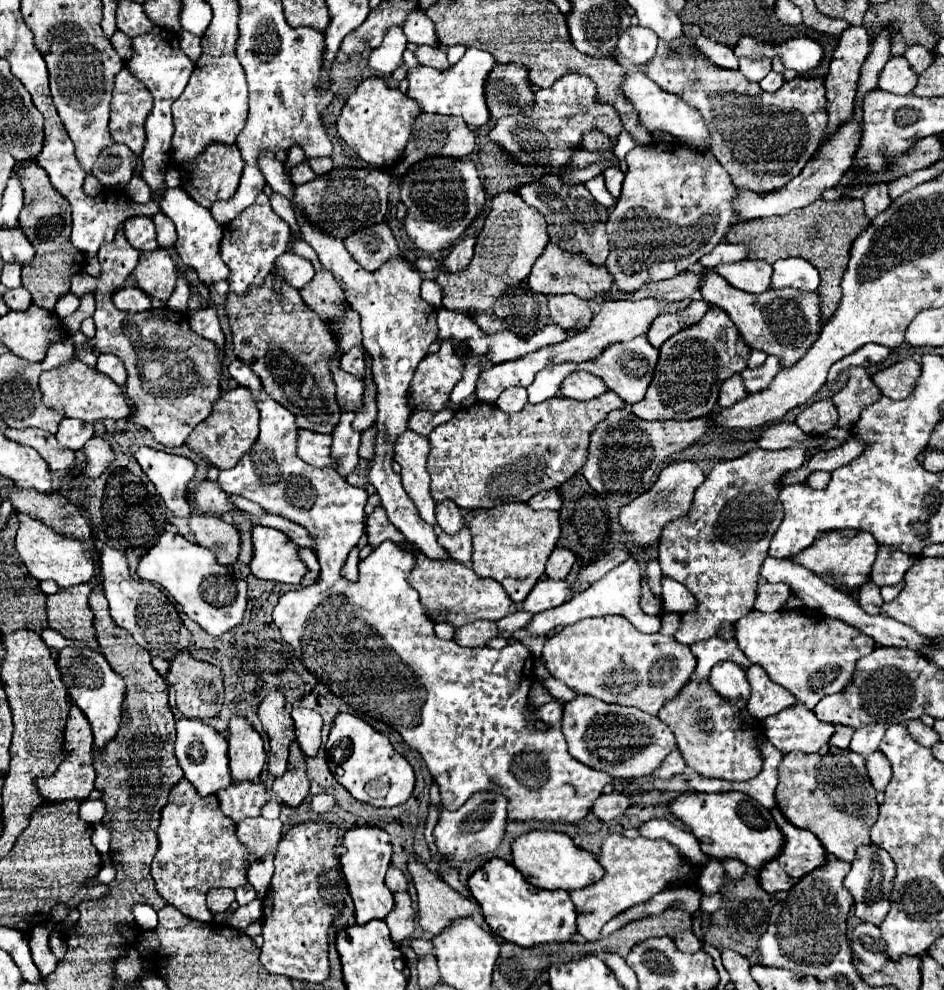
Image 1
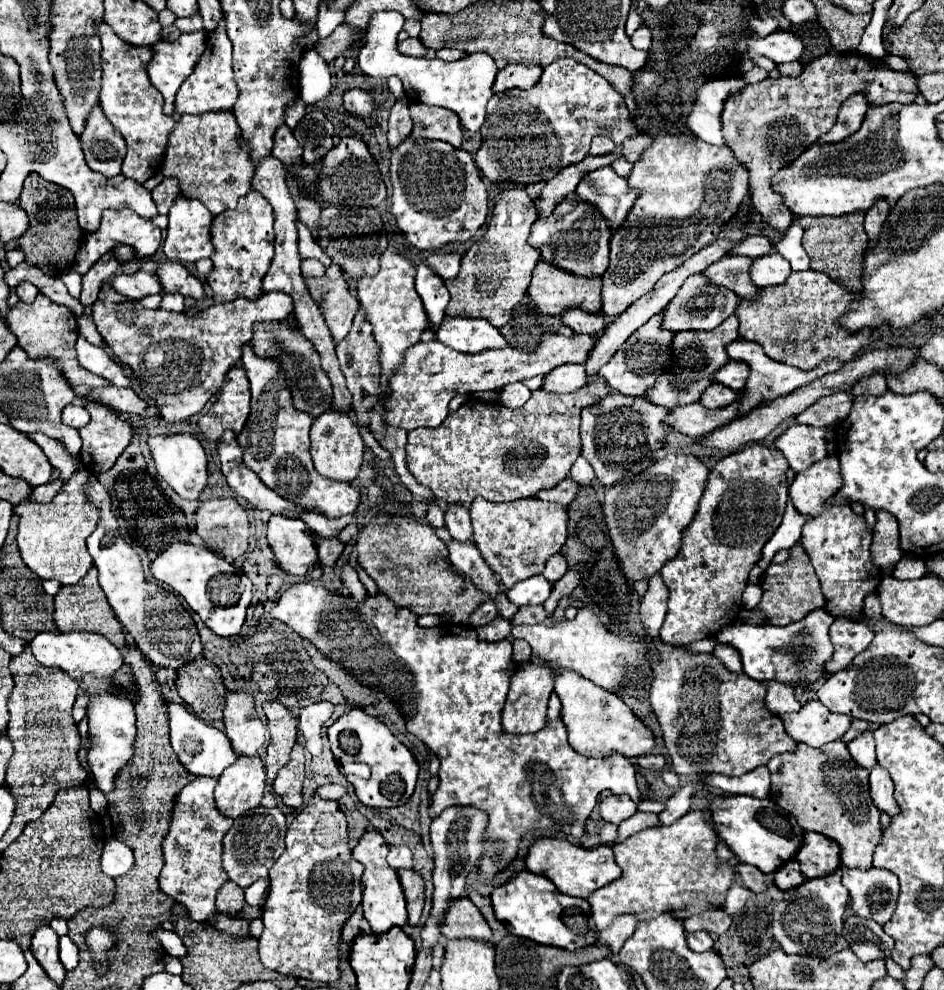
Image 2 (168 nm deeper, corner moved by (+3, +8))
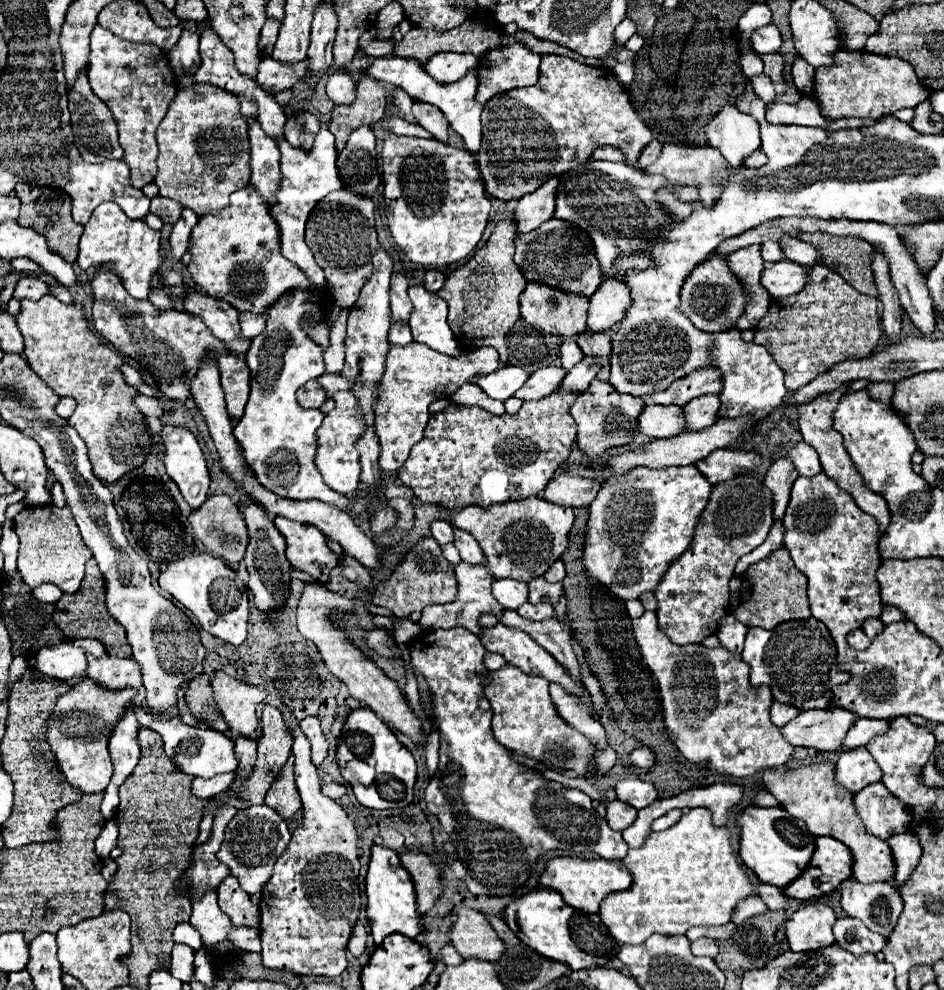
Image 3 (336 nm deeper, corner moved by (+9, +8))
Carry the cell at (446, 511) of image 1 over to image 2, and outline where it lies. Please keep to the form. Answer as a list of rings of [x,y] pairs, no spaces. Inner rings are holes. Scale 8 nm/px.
[[[450,504],[446,510],[446,528],[458,542],[470,542],[472,540],[472,524],[468,516],[468,508],[462,504]]]

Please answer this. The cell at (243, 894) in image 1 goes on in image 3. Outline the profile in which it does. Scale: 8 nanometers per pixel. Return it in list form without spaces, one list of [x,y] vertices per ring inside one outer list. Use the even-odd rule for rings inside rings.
[[[250,806],[246,810],[238,810],[238,814],[226,826],[224,842],[218,850],[218,860],[230,868],[230,874],[240,882],[242,890],[248,894],[256,894],[264,888],[264,884],[272,876],[272,866],[278,856],[284,852],[290,840],[290,830],[286,820],[272,810],[270,806]]]

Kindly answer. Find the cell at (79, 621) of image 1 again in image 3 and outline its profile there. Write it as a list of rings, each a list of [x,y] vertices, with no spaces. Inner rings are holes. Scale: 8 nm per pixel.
[[[94,560],[86,562],[86,578],[82,580],[82,588],[74,594],[64,594],[56,602],[56,610],[52,614],[56,626],[64,632],[66,638],[96,638],[100,640],[110,656],[116,658],[130,658],[130,646],[126,642],[126,632],[124,628],[106,612],[104,604],[104,584],[102,584],[102,574],[98,572],[98,566]]]

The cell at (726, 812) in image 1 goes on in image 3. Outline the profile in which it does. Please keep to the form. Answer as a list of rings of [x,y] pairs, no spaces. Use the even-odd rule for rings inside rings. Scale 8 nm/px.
[[[748,806],[736,820],[740,828],[740,860],[762,880],[778,888],[784,888],[802,874],[814,852],[814,836],[808,832],[802,820],[794,820],[782,808],[758,808]]]

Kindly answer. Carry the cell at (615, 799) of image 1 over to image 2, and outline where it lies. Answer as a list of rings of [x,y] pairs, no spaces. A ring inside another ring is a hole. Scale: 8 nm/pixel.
[[[608,796],[600,802],[600,814],[606,822],[620,824],[636,812],[636,802],[630,796]]]

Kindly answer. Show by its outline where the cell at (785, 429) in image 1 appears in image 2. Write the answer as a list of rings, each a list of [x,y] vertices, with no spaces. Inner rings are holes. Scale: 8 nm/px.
[[[790,426],[778,440],[776,448],[786,456],[792,470],[802,472],[810,468],[814,462],[828,456],[826,452],[826,436],[828,428],[814,426]]]

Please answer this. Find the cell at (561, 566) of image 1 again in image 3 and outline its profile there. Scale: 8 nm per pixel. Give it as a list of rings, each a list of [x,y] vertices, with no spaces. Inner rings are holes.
[[[556,560],[556,562],[548,568],[548,572],[544,574],[544,578],[546,578],[548,582],[562,582],[564,576],[566,576],[566,570],[564,570],[562,560]]]

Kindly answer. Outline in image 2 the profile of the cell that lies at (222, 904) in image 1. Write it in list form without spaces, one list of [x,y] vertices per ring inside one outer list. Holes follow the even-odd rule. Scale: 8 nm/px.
[[[226,882],[218,890],[218,896],[216,896],[216,908],[218,908],[218,912],[228,914],[228,916],[238,916],[238,912],[242,912],[244,904],[246,904],[244,890],[238,884]]]

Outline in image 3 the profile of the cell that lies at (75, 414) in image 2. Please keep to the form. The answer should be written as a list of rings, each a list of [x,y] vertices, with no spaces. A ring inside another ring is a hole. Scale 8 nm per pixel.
[[[60,398],[60,402],[56,404],[56,412],[58,412],[58,416],[62,416],[62,418],[72,416],[74,410],[76,410],[76,400],[74,400],[74,398]]]

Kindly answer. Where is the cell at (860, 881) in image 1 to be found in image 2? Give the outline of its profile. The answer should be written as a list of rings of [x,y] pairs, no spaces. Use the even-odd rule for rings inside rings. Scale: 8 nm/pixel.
[[[842,868],[842,884],[850,892],[850,906],[856,916],[886,924],[896,908],[900,894],[898,878],[880,868],[852,870]]]

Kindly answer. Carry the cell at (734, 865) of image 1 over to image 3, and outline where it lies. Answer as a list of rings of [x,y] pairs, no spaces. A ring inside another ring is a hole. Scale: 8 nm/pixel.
[[[758,880],[758,882],[756,882],[756,892],[758,892],[758,896],[764,900],[764,904],[766,904],[770,910],[780,910],[780,908],[784,908],[786,896],[784,896],[784,892],[782,892],[780,888]]]

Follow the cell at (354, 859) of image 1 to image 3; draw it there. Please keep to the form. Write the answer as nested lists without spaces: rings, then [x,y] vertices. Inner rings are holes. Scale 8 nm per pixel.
[[[378,844],[372,846],[372,856],[370,856],[368,874],[366,874],[366,896],[368,896],[366,916],[368,916],[368,924],[370,924],[372,938],[376,944],[382,944],[384,936],[394,934],[394,932],[408,936],[408,938],[414,938],[420,934],[422,926],[420,926],[418,912],[416,912],[414,884],[408,872],[400,866],[398,854]]]

